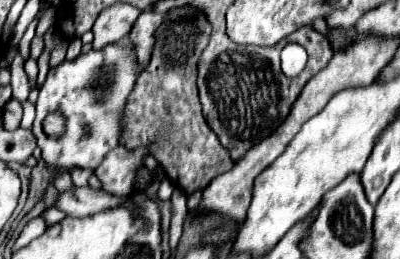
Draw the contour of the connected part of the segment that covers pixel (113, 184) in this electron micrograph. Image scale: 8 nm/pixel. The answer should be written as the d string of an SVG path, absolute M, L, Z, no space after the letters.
M117 146L107 154L107 158L101 162L101 166L95 170L97 178L103 184L103 192L119 194L119 196L131 196L137 190L135 186L135 170L141 166L141 160L149 154L147 148L139 150L123 150L123 146Z

